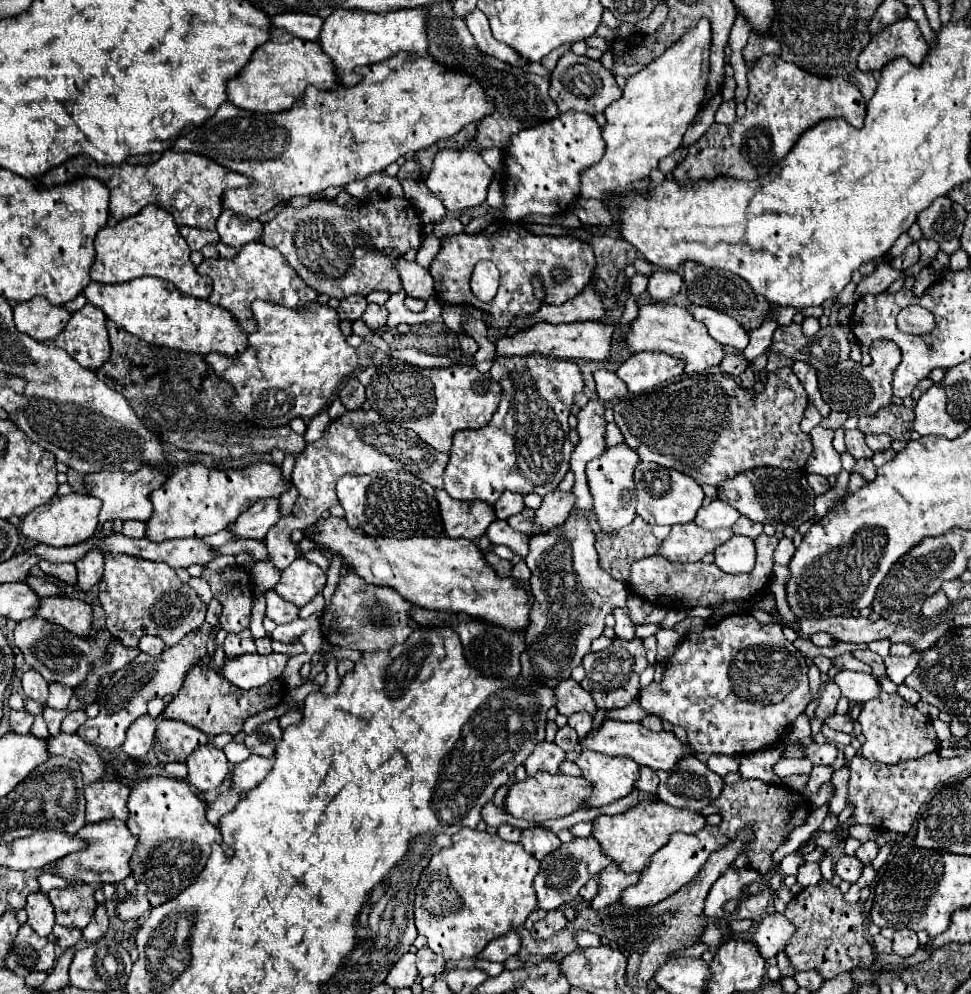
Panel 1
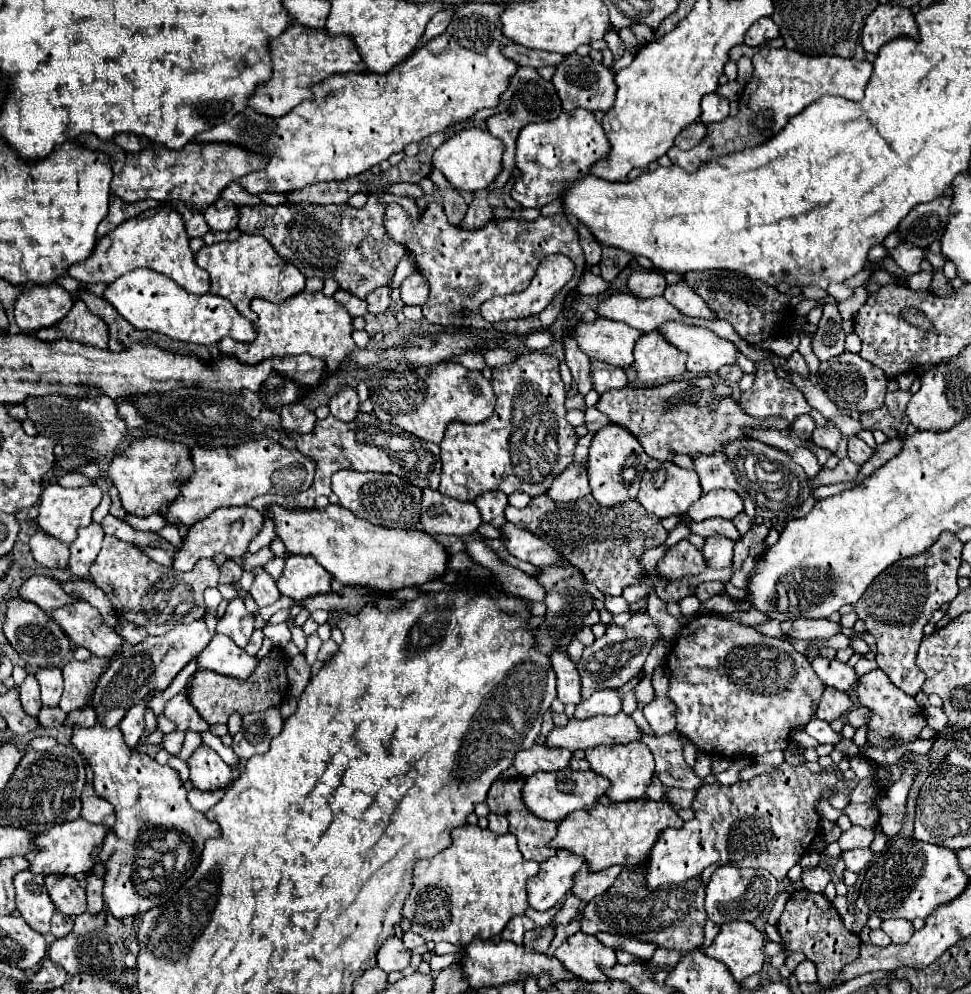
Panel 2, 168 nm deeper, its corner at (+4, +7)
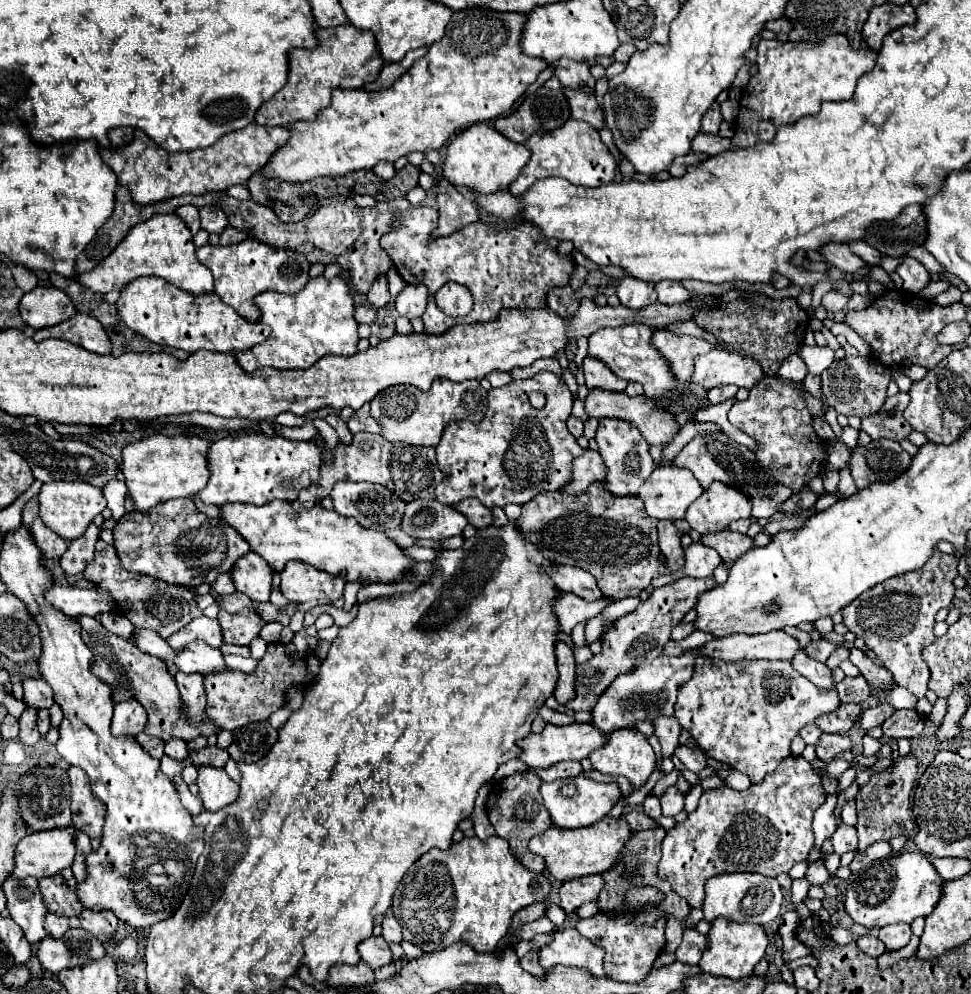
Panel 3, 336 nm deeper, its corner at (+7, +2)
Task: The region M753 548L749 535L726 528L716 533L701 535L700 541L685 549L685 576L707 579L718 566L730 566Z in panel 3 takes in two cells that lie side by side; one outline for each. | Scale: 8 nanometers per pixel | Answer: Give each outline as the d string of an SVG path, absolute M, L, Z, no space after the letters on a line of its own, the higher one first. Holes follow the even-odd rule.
M726 528L716 533L701 535L701 543L713 547L722 558L723 565L730 566L739 557L753 548L753 540L749 535L731 531Z
M701 541L693 542L685 549L685 565L683 567L685 576L707 579L713 576L715 569L721 565L723 565L723 561L718 551L704 545Z

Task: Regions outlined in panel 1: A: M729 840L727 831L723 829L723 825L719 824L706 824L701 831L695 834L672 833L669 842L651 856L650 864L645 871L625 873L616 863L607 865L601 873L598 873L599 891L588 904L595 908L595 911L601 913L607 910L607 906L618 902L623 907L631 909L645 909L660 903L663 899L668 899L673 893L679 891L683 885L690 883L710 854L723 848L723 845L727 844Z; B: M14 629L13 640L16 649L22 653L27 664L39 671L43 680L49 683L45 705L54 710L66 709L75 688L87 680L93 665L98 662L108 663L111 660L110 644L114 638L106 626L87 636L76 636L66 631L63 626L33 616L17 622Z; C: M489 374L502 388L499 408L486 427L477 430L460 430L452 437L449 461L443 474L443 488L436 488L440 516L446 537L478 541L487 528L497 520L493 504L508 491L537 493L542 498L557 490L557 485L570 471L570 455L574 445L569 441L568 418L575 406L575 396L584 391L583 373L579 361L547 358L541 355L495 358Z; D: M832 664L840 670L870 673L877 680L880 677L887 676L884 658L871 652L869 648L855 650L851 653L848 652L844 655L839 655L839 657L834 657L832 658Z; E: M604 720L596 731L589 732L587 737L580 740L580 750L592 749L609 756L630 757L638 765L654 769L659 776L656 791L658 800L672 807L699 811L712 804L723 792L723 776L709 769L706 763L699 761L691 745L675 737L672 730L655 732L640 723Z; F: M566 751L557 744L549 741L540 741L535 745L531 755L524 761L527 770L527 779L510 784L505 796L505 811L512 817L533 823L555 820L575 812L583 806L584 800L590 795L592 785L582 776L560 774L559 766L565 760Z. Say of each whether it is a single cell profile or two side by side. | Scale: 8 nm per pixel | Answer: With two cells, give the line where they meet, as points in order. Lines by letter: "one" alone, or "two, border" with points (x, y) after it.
A: two, border (642, 872), (635, 884), (621, 892), (620, 901)
B: two, border (49, 683), (60, 682), (74, 689)
C: two, border (444, 487), (455, 499), (480, 499), (492, 505)
D: two, border (853, 652), (854, 656), (870, 668), (870, 672)
E: two, border (695, 757), (692, 755), (684, 757), (670, 770), (658, 769), (656, 771)
F: two, border (559, 774), (538, 771), (529, 776)

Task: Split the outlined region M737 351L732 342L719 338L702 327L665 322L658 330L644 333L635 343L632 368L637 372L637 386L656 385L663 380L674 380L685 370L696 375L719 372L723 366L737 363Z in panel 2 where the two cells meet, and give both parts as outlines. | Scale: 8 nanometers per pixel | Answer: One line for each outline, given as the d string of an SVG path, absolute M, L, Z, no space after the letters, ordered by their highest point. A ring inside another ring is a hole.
M670 321L660 326L659 332L672 346L687 353L686 370L693 374L718 373L723 366L737 363L738 350L733 343L705 328Z
M659 329L644 333L635 343L633 355L632 368L637 372L637 386L673 381L686 370L687 353L672 346Z

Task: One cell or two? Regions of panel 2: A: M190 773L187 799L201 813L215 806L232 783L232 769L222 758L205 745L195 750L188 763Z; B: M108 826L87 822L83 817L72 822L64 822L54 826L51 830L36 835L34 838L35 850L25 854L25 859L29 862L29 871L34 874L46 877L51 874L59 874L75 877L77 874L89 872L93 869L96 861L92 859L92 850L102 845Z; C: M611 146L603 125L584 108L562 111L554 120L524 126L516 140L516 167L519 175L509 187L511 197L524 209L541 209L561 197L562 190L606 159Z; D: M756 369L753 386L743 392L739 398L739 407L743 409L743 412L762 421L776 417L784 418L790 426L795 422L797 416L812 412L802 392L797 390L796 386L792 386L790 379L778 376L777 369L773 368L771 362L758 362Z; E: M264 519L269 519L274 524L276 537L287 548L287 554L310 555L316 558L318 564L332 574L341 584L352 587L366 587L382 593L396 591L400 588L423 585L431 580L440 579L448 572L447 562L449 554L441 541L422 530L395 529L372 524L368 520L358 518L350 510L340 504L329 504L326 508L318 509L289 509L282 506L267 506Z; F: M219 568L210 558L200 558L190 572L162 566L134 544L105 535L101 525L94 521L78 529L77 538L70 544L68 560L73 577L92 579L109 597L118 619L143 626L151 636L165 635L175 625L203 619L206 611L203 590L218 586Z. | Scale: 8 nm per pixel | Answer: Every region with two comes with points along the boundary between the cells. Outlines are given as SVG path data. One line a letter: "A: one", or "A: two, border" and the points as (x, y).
A: two, border (189, 786), (197, 787), (202, 791), (225, 789)
B: one
C: one
D: one
E: one
F: two, border (106, 535), (102, 539), (96, 558), (90, 565), (90, 577)

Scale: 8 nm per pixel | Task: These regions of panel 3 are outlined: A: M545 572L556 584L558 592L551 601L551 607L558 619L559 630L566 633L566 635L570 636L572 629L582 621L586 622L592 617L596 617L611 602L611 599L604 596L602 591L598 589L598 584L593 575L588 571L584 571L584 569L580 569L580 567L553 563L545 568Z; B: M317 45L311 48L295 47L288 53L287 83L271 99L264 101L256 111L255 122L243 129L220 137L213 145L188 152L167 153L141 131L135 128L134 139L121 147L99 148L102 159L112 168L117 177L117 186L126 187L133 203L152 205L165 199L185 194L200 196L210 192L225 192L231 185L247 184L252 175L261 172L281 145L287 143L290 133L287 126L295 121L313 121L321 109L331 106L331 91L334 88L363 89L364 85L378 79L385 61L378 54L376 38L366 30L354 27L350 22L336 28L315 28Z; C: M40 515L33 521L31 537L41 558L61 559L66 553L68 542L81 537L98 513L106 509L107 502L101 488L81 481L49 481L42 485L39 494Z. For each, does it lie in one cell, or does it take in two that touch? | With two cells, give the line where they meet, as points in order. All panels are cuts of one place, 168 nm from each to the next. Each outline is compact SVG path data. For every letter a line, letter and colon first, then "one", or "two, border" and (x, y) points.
A: two, border (558, 591), (560, 589), (567, 590), (585, 600), (598, 601), (604, 597)
B: two, border (254, 122), (268, 127), (276, 125), (286, 127)
C: two, border (39, 516), (45, 526), (67, 542)

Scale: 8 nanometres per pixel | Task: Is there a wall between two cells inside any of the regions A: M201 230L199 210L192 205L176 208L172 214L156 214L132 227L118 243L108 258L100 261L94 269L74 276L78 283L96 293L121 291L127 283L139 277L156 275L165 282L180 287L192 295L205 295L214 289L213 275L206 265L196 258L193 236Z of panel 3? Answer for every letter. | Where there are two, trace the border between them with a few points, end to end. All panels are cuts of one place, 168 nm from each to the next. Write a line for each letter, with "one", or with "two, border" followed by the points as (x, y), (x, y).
A: two, border (174, 214), (177, 214), (183, 220), (192, 236)

